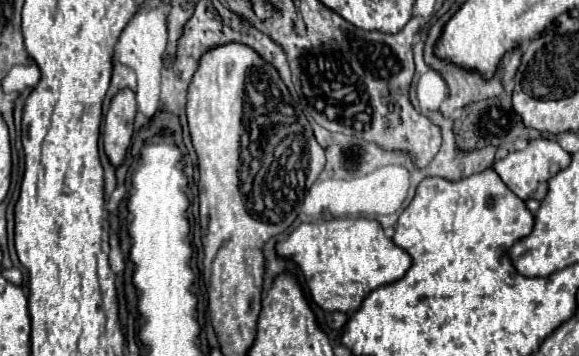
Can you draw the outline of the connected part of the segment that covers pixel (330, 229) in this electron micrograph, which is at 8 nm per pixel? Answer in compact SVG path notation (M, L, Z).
M339 217L323 223L301 223L287 239L275 243L283 259L293 259L307 277L311 299L325 311L353 313L377 287L399 281L411 267L411 257L385 237L381 225L367 217Z

